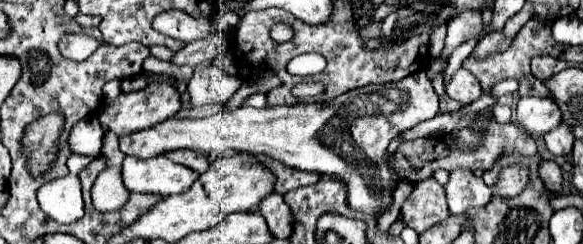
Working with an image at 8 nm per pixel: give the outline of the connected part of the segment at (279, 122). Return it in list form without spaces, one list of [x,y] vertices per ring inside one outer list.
[[[423,70],[399,80],[399,82],[385,82],[385,84],[369,84],[363,88],[355,88],[347,94],[337,96],[331,102],[321,104],[295,104],[295,106],[267,106],[267,108],[247,108],[241,106],[235,112],[219,112],[209,118],[185,118],[175,120],[169,118],[153,128],[135,132],[127,138],[119,140],[119,148],[127,156],[135,158],[153,158],[171,150],[187,148],[195,152],[217,152],[221,156],[233,156],[235,152],[253,152],[253,154],[265,154],[269,158],[275,158],[283,162],[289,168],[297,170],[313,170],[321,174],[331,174],[347,184],[347,200],[353,210],[363,210],[365,214],[383,214],[393,204],[393,196],[389,192],[391,174],[387,168],[387,160],[391,158],[387,154],[389,142],[407,128],[413,128],[415,124],[433,118],[439,112],[439,98],[431,86],[431,80]]]

